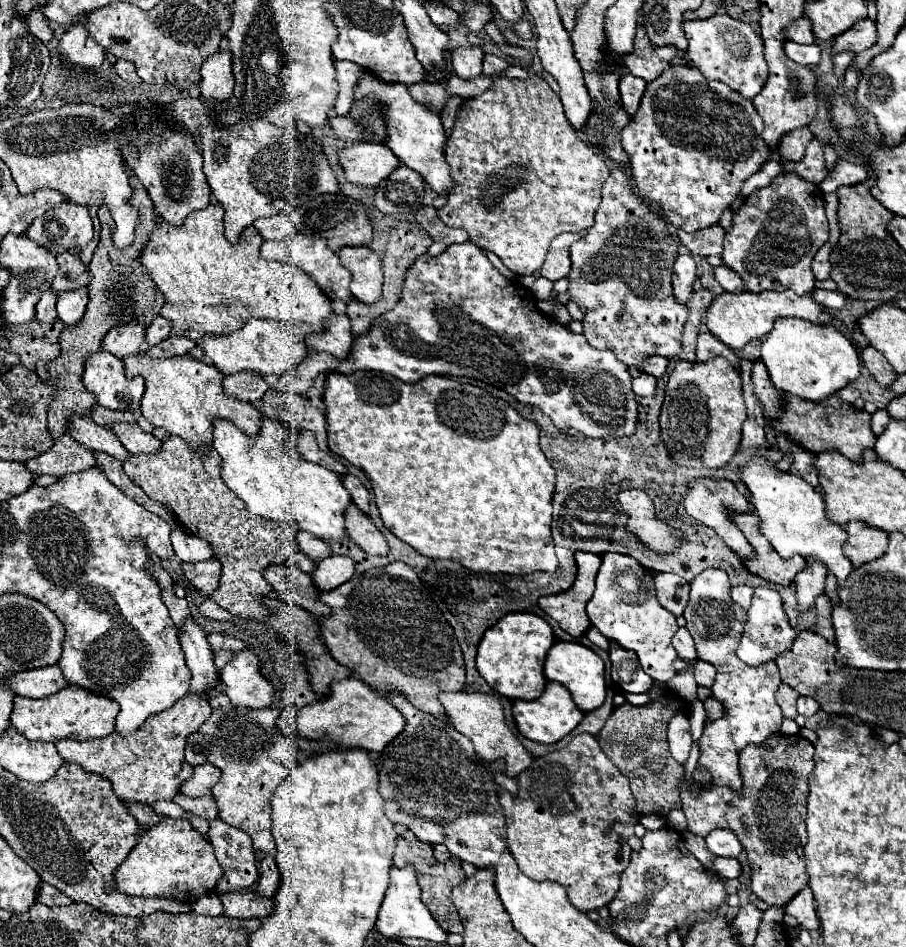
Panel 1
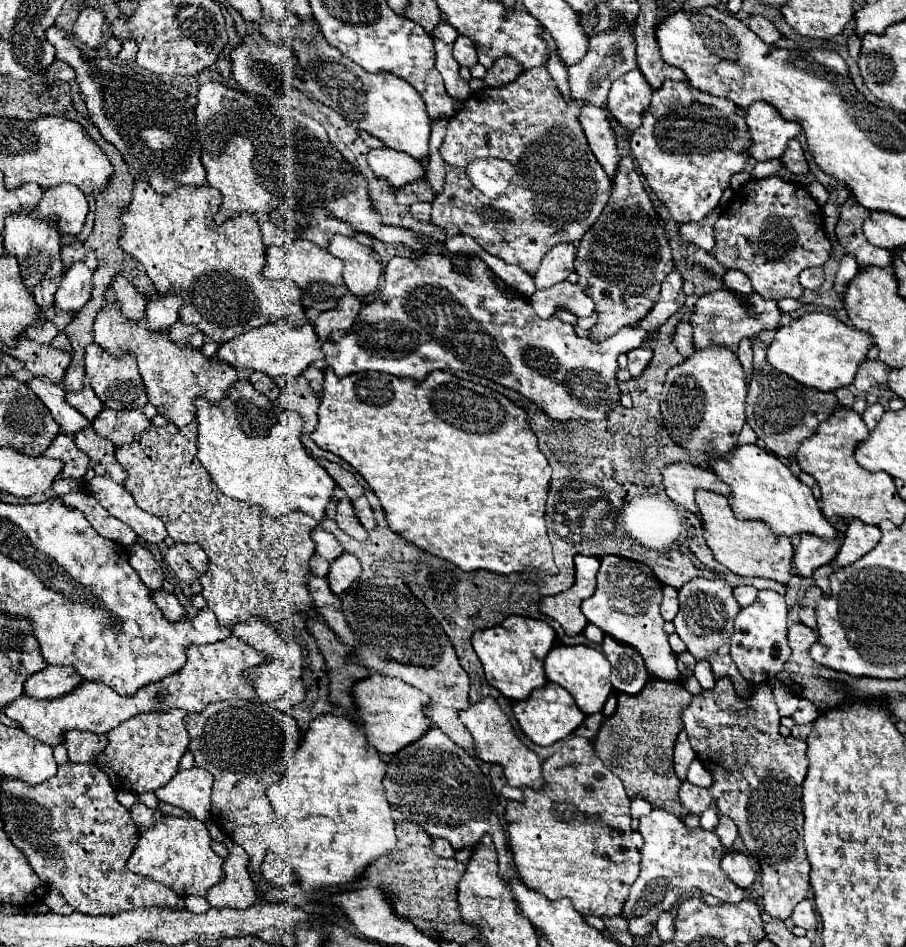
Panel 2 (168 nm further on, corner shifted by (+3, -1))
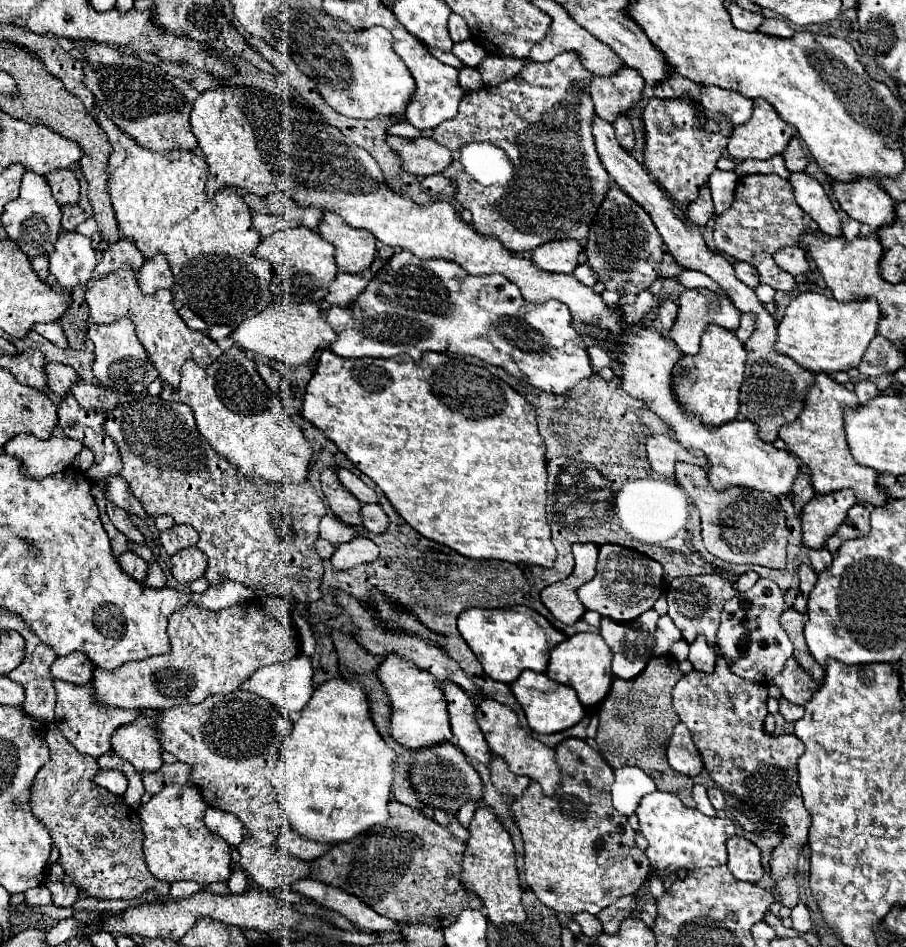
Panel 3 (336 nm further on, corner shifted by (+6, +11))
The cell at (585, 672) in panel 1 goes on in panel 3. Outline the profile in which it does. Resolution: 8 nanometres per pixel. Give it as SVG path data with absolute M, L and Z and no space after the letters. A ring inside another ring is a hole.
M573 634L567 640L559 642L557 648L551 652L545 674L555 682L571 686L583 706L595 706L607 696L613 682L611 650L601 638L601 634Z

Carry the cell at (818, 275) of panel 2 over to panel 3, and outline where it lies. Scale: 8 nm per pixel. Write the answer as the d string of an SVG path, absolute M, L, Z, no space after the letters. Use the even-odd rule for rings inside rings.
M799 246L793 248L781 248L775 254L775 262L779 268L783 268L785 272L799 276L799 274L807 274L809 272L809 260L805 250L801 250Z

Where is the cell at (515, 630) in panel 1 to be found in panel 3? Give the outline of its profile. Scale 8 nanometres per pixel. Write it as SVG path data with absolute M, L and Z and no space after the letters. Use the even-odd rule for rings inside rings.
M507 606L495 610L471 608L459 616L459 632L463 640L475 650L479 662L487 676L497 682L511 684L523 670L545 672L549 662L549 652L553 646L565 640L565 634L553 628L547 618L527 606Z

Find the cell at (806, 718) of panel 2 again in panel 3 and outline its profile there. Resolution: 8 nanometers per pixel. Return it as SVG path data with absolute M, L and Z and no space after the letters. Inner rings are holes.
M779 698L779 712L785 716L785 720L797 722L797 720L803 716L805 708L803 708L803 706L797 706L797 704L791 704L791 702L785 700L785 698Z

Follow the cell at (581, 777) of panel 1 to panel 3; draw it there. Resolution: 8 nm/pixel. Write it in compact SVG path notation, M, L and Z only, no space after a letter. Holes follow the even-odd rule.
M567 738L555 746L555 762L561 772L561 786L557 786L553 796L545 796L539 784L531 782L511 804L515 824L525 844L525 882L547 908L559 914L599 914L617 898L635 894L641 888L649 876L649 860L645 852L635 846L635 830L629 826L627 818L611 804L615 774L601 754L581 738Z

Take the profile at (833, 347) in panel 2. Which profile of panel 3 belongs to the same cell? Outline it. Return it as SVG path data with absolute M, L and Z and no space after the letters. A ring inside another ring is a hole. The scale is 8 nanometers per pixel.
M803 292L791 300L777 324L779 338L775 342L775 350L793 358L799 366L813 374L835 374L857 368L865 348L877 334L877 320L879 306L873 298L863 302L837 302L823 294Z

